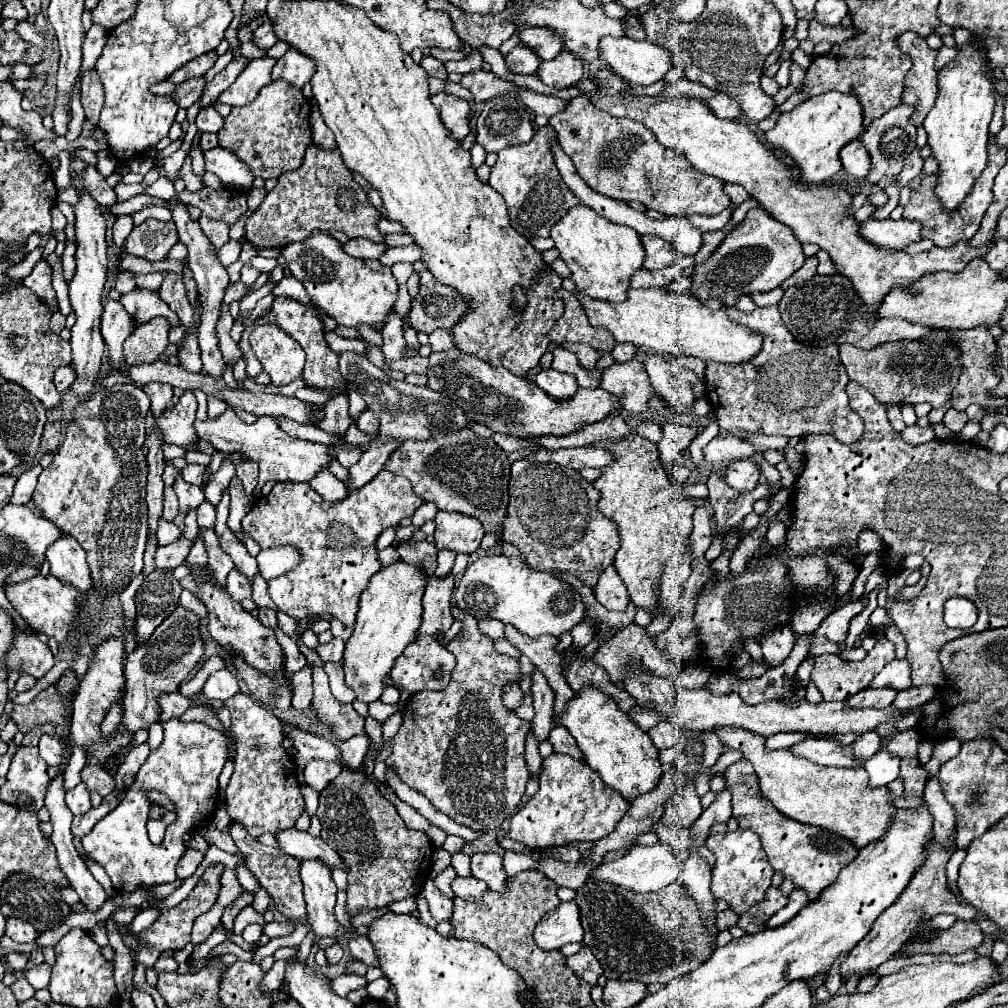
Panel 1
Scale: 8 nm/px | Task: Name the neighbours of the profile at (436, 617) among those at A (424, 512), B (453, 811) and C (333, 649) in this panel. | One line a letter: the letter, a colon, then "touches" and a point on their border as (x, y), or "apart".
A: apart
B: touches (450, 611)
C: apart

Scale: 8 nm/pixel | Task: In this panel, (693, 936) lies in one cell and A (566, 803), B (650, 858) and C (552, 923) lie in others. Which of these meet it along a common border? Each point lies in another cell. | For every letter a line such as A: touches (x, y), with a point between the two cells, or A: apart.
A: apart
B: touches (614, 884)
C: touches (579, 917)

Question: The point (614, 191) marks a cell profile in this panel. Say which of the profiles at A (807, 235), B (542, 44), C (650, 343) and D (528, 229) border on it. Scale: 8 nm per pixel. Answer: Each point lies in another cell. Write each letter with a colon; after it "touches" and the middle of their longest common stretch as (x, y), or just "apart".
A: touches (656, 138)
B: apart
C: apart
D: touches (554, 130)

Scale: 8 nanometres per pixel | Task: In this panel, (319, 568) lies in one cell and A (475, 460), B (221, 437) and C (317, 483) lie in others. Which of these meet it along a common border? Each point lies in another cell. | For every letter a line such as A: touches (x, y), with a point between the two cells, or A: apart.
A: touches (408, 480)
B: touches (292, 481)
C: touches (323, 497)

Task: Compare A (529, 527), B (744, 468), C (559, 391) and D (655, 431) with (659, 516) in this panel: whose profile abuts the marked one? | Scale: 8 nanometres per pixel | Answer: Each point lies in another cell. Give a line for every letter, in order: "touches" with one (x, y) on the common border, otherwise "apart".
A: touches (611, 519)
B: apart
C: apart
D: touches (640, 436)

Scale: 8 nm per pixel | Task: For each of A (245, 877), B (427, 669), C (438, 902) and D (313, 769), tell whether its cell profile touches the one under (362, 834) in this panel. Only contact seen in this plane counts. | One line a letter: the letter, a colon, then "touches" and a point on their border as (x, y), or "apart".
A: apart
B: apart
C: touches (423, 885)
D: touches (331, 780)

